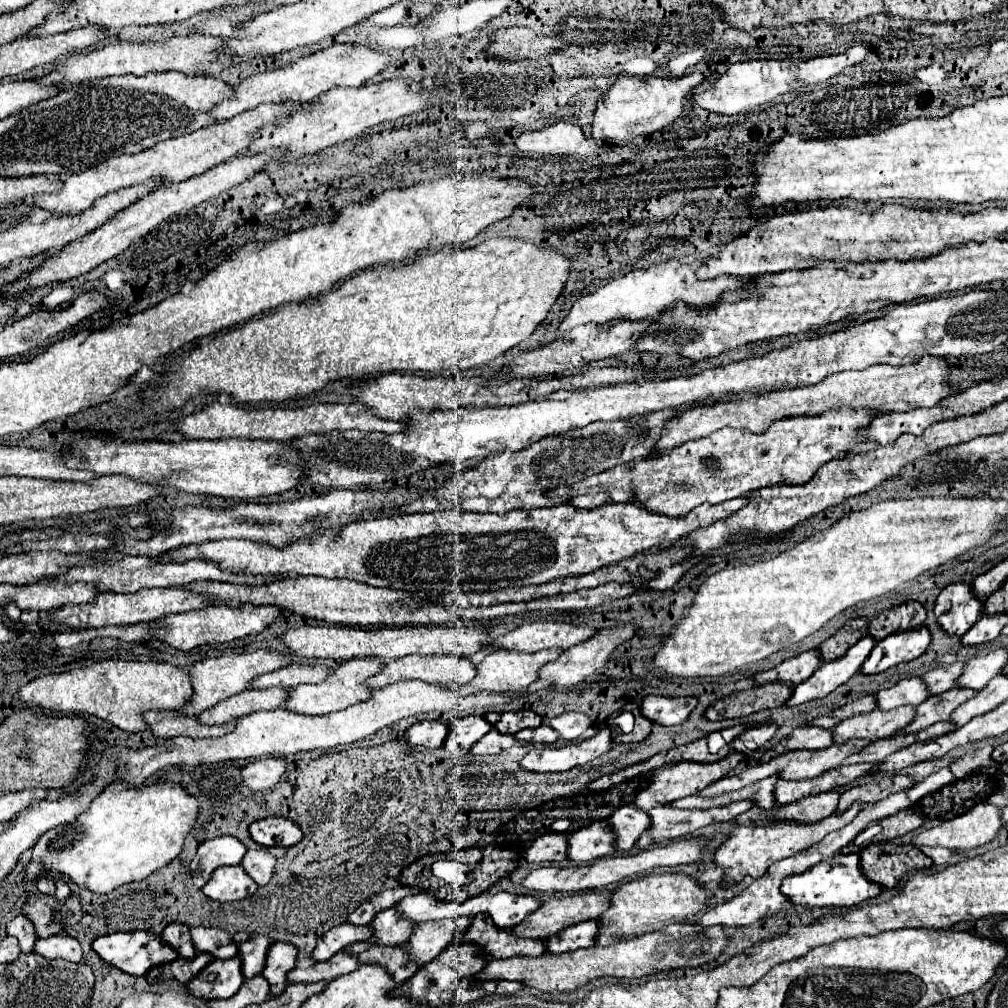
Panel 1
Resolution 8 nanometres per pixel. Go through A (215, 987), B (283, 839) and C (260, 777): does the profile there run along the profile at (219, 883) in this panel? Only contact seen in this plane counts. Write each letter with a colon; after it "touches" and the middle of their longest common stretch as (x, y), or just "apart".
A: apart
B: apart
C: apart

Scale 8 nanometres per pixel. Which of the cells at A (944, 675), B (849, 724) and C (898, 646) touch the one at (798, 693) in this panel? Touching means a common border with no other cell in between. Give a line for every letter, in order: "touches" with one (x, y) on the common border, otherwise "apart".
A: apart
B: apart
C: touches (867, 656)

